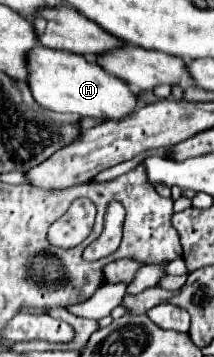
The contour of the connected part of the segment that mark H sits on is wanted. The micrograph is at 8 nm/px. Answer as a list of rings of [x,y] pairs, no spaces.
[[[34,47],[26,55],[28,77],[26,83],[32,91],[32,97],[38,105],[60,111],[60,113],[78,113],[82,117],[102,117],[102,119],[122,119],[130,115],[136,107],[136,93],[106,73],[90,57],[74,55],[68,51],[54,51],[48,47]]]

